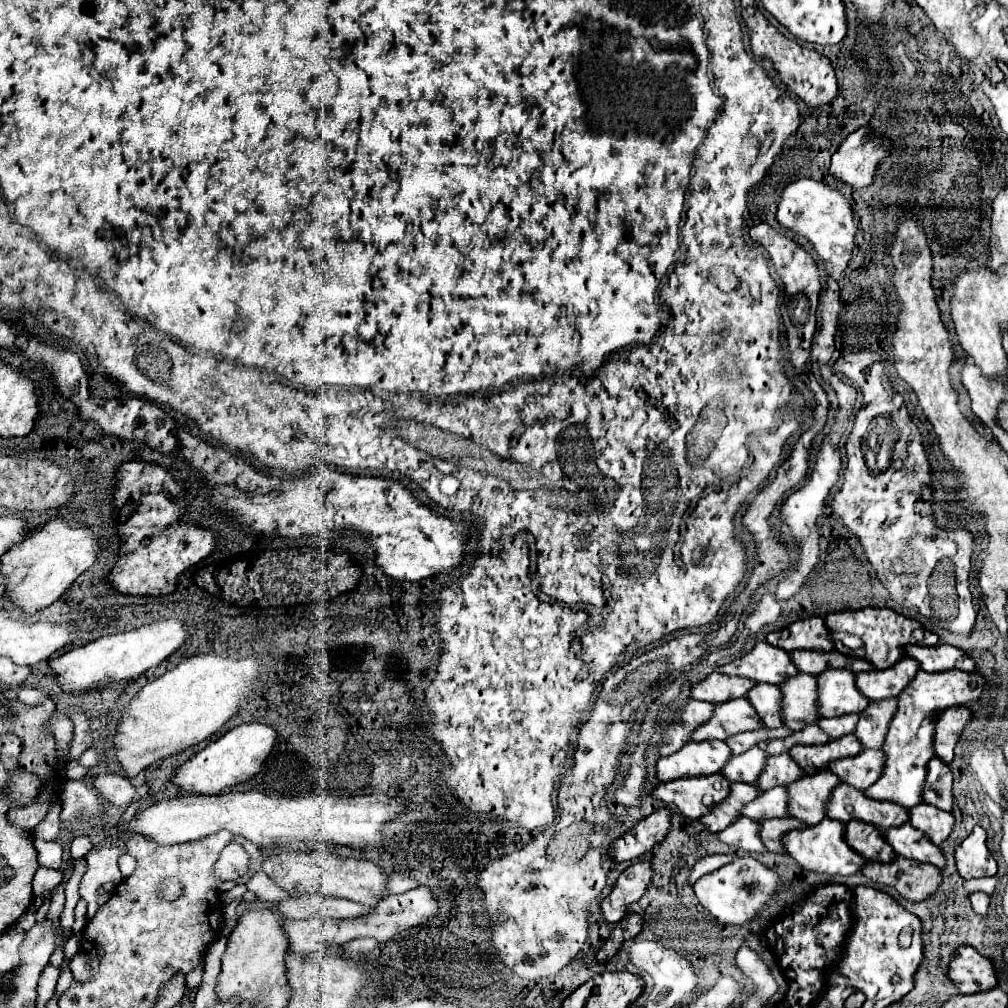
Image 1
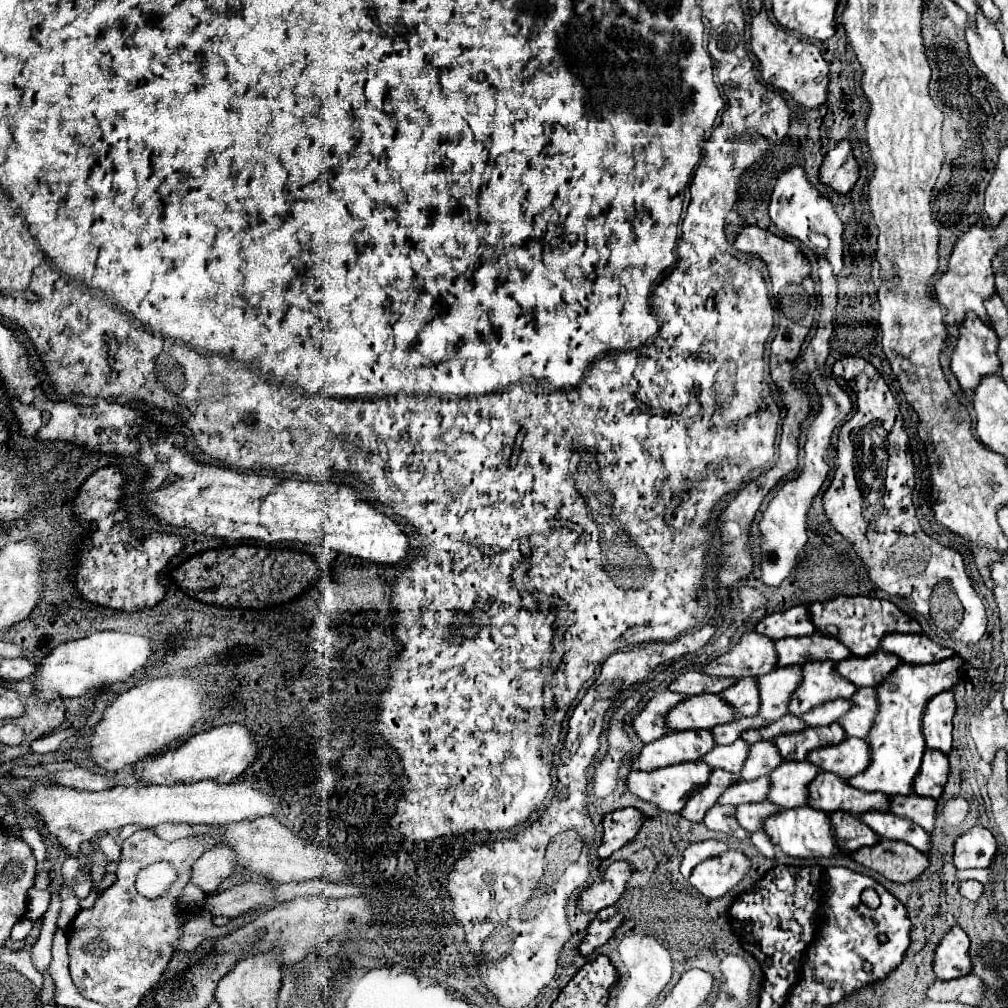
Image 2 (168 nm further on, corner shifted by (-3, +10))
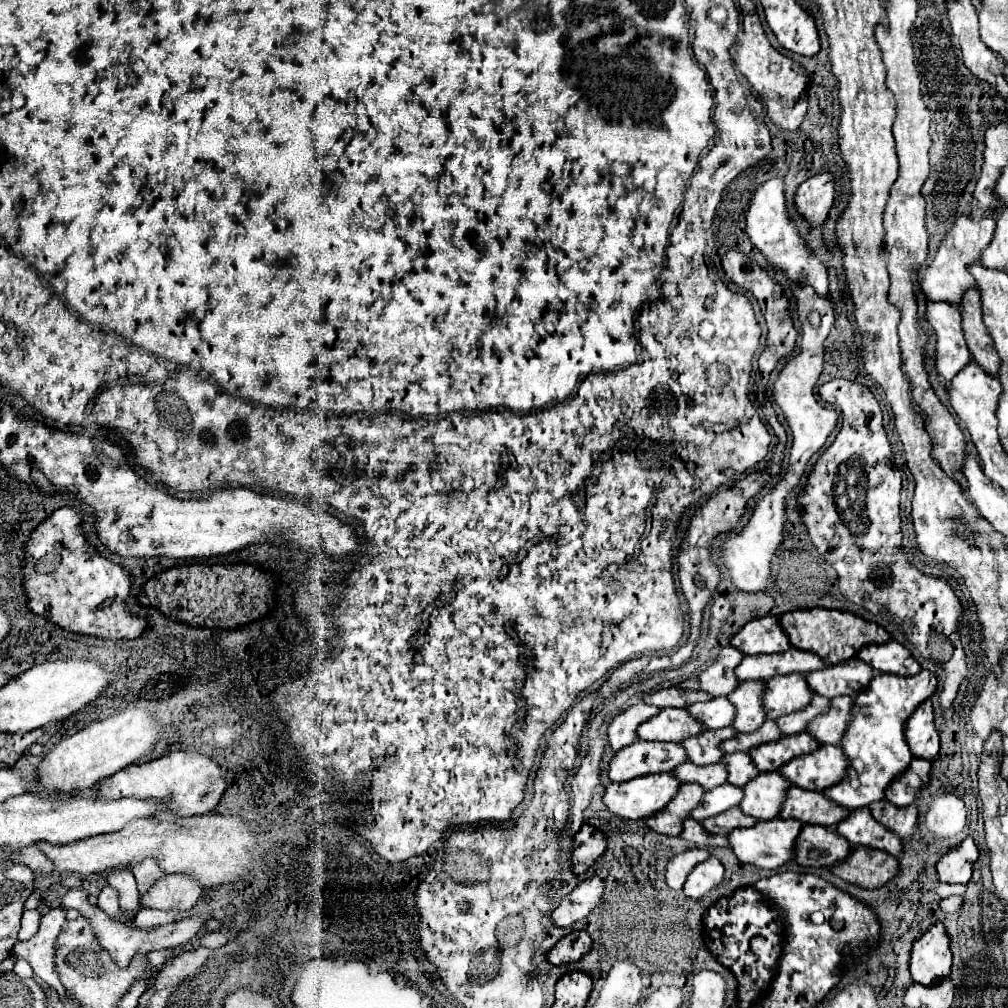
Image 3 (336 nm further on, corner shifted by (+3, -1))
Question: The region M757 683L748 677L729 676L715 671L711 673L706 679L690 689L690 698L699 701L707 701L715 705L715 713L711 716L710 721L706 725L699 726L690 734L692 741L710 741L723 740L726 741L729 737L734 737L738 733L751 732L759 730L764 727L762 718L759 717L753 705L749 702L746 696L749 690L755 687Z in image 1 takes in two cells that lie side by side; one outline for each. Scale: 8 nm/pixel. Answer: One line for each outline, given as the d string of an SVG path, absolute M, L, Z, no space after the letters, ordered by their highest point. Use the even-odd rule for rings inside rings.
M715 671L690 689L690 698L707 701L712 705L746 697L757 683L748 677L729 676Z
M746 697L735 698L717 704L715 713L706 725L699 726L690 734L692 741L723 740L734 737L738 733L751 732L764 727L753 705Z

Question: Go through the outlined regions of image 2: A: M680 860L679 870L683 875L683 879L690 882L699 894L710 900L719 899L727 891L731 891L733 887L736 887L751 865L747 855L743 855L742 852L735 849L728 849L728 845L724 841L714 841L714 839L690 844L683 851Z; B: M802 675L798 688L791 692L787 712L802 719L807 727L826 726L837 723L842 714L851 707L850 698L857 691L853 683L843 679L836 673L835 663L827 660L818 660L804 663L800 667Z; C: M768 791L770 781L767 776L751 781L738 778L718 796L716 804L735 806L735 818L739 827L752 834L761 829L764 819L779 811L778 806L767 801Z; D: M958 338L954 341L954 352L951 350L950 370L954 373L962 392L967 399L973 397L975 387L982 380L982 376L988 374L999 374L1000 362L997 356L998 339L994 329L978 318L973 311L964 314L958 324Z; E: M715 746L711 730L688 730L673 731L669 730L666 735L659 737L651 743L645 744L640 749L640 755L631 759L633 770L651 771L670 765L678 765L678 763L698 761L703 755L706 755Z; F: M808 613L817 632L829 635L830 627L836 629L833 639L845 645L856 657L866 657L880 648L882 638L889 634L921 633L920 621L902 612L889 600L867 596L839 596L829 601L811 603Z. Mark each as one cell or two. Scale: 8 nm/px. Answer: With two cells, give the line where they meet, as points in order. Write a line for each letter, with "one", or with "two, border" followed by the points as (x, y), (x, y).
A: two, border (727, 850), (703, 859), (690, 872), (687, 879)
B: two, border (849, 699), (838, 697), (827, 700), (810, 708), (801, 717)
C: two, border (766, 800), (745, 802), (735, 806)
D: one
E: one
F: one

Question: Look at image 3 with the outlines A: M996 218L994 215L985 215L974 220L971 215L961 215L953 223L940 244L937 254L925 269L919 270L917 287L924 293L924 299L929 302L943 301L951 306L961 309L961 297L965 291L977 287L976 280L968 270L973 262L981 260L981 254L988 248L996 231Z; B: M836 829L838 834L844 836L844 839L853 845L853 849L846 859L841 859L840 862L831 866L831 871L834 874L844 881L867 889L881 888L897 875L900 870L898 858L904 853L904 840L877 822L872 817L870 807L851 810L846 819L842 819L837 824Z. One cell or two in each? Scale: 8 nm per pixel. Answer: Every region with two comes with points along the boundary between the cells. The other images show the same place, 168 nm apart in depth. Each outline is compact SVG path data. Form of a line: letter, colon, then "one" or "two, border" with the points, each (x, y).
A: one
B: two, border (853, 847), (866, 845), (883, 849), (897, 858)

